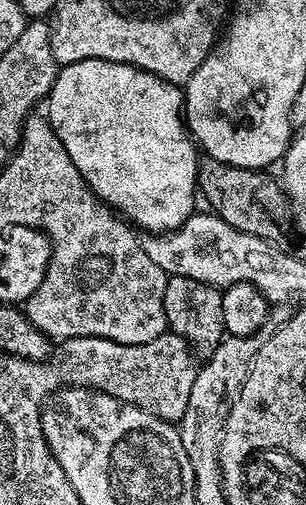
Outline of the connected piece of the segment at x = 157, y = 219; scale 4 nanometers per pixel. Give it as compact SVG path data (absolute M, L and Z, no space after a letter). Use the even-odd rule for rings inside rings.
M79 60L70 66L62 66L58 69L55 84L49 90L47 99L47 117L51 128L59 136L63 148L67 148L67 156L79 168L79 172L85 177L89 189L108 204L118 215L124 216L134 227L142 226L149 234L166 234L183 225L192 214L194 209L189 207L189 202L198 201L199 193L197 187L197 164L199 161L199 150L195 145L183 117L183 90L182 87L171 84L159 76L155 76L146 70L140 70L137 66L123 64L122 62L108 62L107 60Z

